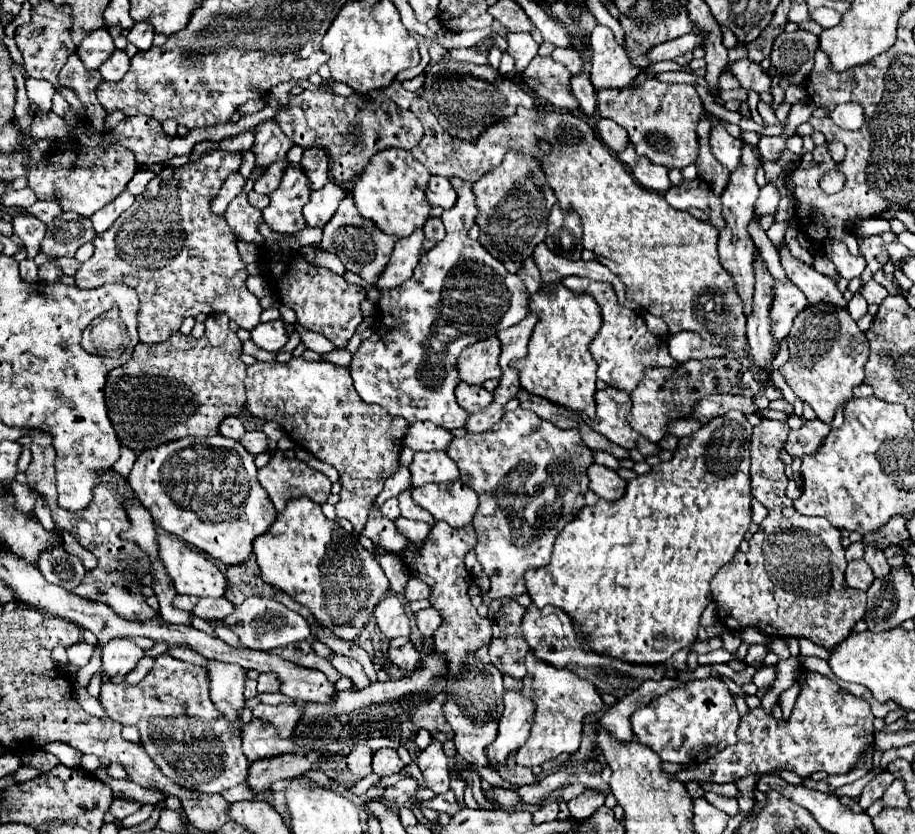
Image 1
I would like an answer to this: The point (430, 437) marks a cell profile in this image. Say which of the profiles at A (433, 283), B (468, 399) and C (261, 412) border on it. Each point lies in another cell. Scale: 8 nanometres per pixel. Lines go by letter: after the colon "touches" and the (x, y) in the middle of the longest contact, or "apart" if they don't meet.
A: touches (431, 422)
B: apart
C: touches (405, 435)

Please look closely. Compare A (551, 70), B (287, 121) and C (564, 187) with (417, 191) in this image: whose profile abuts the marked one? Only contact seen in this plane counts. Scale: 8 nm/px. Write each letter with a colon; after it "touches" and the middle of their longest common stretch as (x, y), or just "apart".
A: apart
B: touches (374, 154)
C: touches (420, 162)

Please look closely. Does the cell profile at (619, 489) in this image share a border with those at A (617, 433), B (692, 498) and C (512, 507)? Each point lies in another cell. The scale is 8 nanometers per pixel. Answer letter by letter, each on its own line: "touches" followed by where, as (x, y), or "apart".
A: apart
B: touches (618, 498)
C: touches (588, 476)

